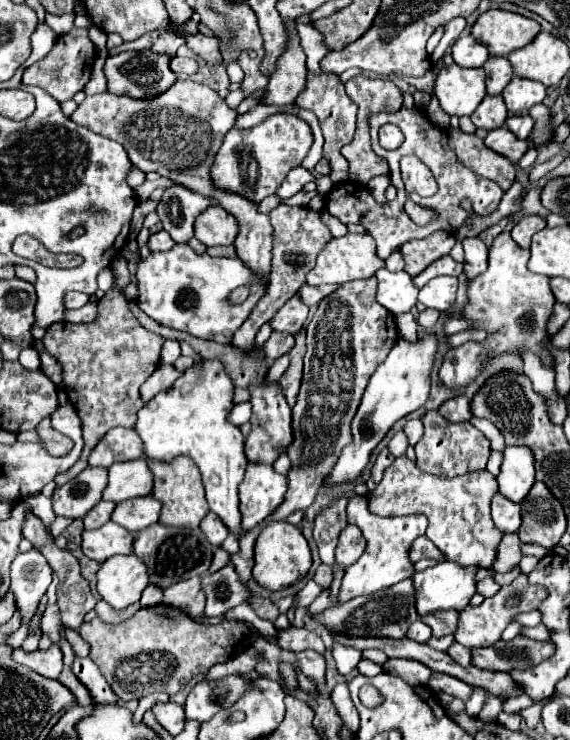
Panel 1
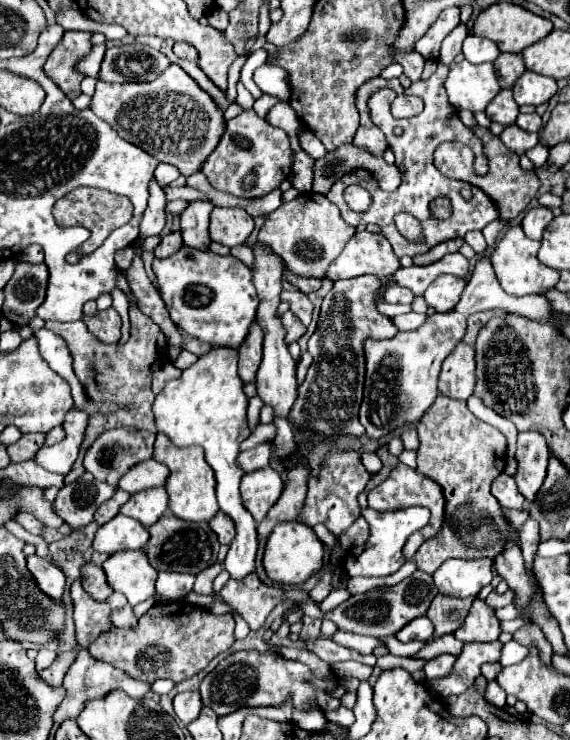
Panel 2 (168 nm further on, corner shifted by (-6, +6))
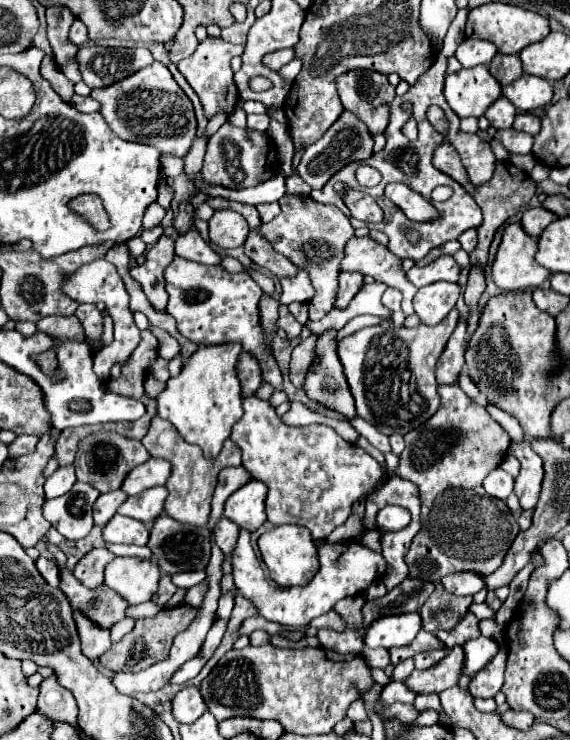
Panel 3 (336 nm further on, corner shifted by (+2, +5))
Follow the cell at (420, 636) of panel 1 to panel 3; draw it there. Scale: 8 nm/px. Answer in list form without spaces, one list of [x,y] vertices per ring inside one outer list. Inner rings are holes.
[[[418,613],[404,615],[388,615],[374,621],[366,631],[366,647],[402,647],[414,641],[418,631],[422,629]]]

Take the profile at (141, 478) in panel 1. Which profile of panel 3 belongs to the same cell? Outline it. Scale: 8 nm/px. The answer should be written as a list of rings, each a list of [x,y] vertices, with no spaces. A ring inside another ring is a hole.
[[[150,457],[144,465],[138,465],[136,469],[132,469],[132,473],[128,473],[128,477],[124,479],[124,485],[120,489],[126,495],[138,495],[140,491],[146,491],[150,487],[164,485],[170,477],[170,471],[172,471],[170,461]]]

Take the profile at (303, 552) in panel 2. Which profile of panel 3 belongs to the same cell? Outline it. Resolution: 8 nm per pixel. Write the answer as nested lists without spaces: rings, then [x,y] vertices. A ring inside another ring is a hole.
[[[282,525],[282,527],[274,527],[272,531],[266,531],[258,539],[258,549],[262,561],[270,571],[270,579],[280,587],[306,585],[318,573],[318,551],[312,543],[312,535],[308,533],[308,529],[300,525]]]

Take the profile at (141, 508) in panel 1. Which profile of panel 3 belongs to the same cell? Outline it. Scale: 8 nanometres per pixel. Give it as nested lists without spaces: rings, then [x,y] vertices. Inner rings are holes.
[[[152,487],[152,489],[146,489],[146,491],[134,495],[134,497],[128,497],[120,505],[118,513],[128,515],[132,519],[138,519],[138,521],[150,525],[164,511],[166,497],[168,497],[166,487]]]

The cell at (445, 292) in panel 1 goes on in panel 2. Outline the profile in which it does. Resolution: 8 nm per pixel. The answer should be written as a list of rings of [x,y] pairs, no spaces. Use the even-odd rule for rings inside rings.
[[[440,276],[426,288],[426,292],[424,292],[426,304],[430,308],[434,308],[436,312],[450,312],[458,304],[464,286],[466,286],[466,282],[460,278]]]

